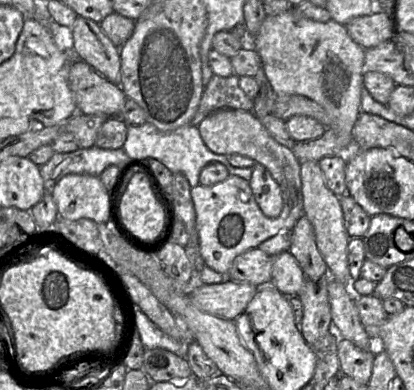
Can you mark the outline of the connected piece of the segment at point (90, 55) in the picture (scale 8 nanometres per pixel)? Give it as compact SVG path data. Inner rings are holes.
M79 16L71 27L71 34L76 57L110 82L120 85L120 49L105 35L100 24Z

